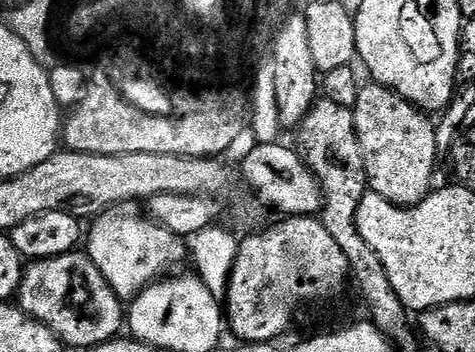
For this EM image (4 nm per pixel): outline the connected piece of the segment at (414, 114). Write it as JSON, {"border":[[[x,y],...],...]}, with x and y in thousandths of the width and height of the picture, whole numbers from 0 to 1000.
{"border":[[[792,233],[762,236],[741,313],[747,381],[756,381],[756,415],[764,426],[777,543],[844,591],[863,591],[893,568],[914,531],[912,486],[920,477],[924,440],[914,344],[903,344],[909,338],[863,284],[851,284],[838,261]]]}

